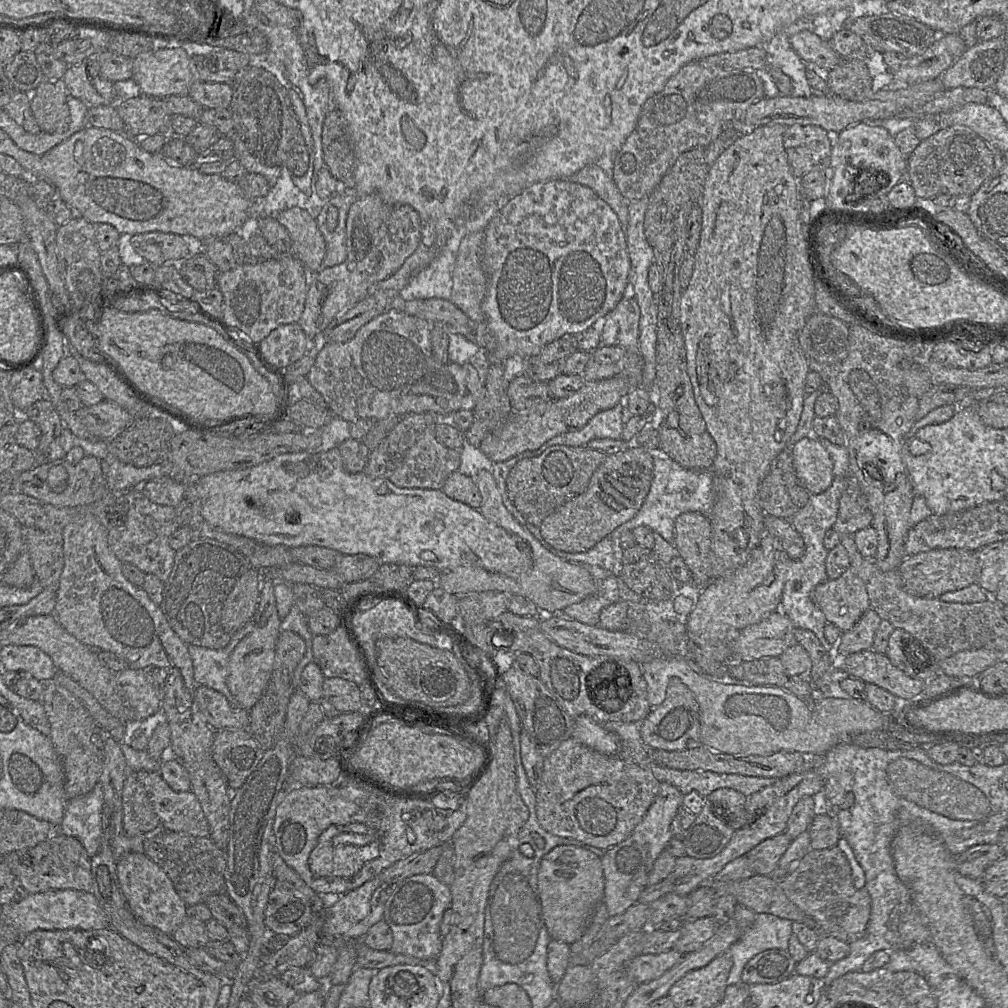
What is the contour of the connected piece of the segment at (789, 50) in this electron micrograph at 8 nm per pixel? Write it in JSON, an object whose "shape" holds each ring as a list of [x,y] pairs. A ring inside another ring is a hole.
{"shape":[[[779,31],[775,36],[771,38],[769,42],[767,42],[764,46],[754,46],[754,47],[764,47],[767,55],[767,63],[768,66],[777,66],[780,70],[786,74],[791,79],[791,84],[793,86],[793,94],[794,96],[811,96],[811,89],[808,84],[806,78],[806,63],[798,56],[798,54],[794,51],[793,47],[790,44],[789,37],[784,31]]]}

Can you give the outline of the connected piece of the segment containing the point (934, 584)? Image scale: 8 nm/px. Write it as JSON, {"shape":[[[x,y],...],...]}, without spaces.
{"shape":[[[956,548],[933,549],[906,556],[897,569],[905,591],[921,598],[938,598],[946,592],[960,590],[977,583],[980,576],[977,551]]]}

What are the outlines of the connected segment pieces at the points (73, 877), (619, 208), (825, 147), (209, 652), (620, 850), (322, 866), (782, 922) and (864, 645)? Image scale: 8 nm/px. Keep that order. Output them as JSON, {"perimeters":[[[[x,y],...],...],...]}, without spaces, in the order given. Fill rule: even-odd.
{"perimeters":[[[[61,833],[35,847],[13,851],[2,856],[2,861],[17,878],[21,894],[65,889],[91,892],[93,884],[91,859],[92,857],[77,838]]],[[[599,164],[588,165],[568,179],[595,191],[617,214],[626,235],[629,202]]],[[[795,124],[788,127],[783,144],[796,178],[804,176],[815,165],[827,163],[832,148],[827,131],[814,125]]],[[[251,619],[231,635],[231,640],[226,647],[218,650],[188,645],[195,682],[220,692],[233,706],[239,705],[227,685],[229,658],[237,644],[252,630]]],[[[661,782],[656,798],[631,835],[621,843],[606,850],[601,857],[604,877],[602,901],[609,917],[624,913],[638,902],[641,892],[647,885],[647,877],[655,860],[665,850],[667,842],[672,838],[670,825],[682,807],[682,798],[682,793],[675,786]]],[[[331,825],[318,837],[308,859],[309,868],[315,876],[345,878],[358,872],[371,859],[378,857],[378,841],[363,846],[333,846],[333,838],[345,831],[348,832],[348,829]]],[[[756,914],[752,926],[743,928],[739,940],[729,948],[733,965],[727,986],[741,982],[744,966],[757,954],[769,949],[787,950],[792,935],[792,922],[772,914]]],[[[869,608],[850,630],[842,633],[834,648],[836,657],[843,659],[850,654],[871,649],[881,621],[880,616]]]]}

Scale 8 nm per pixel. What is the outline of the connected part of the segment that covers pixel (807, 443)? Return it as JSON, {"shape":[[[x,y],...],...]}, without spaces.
{"shape":[[[809,435],[792,446],[793,465],[796,475],[810,494],[824,492],[831,485],[833,462],[819,440]]]}

